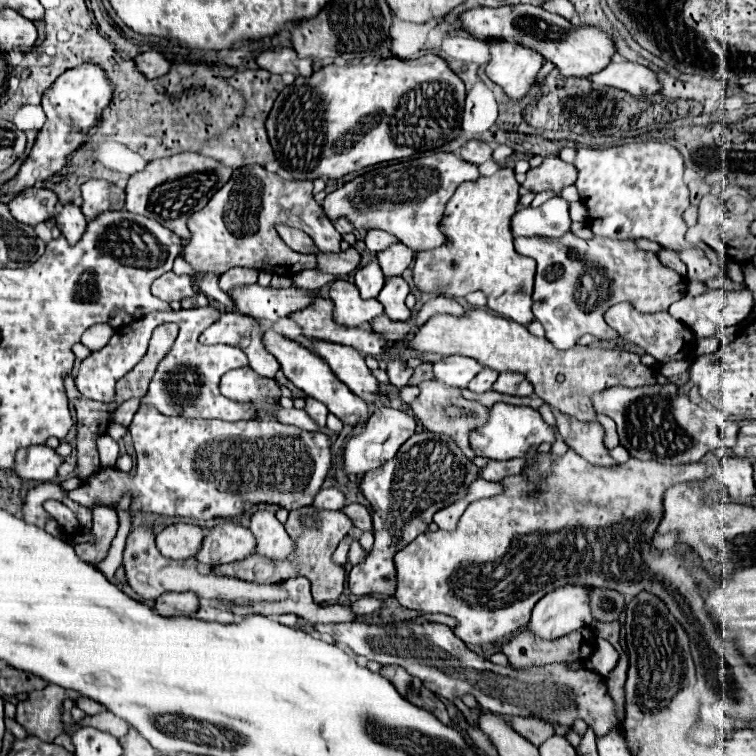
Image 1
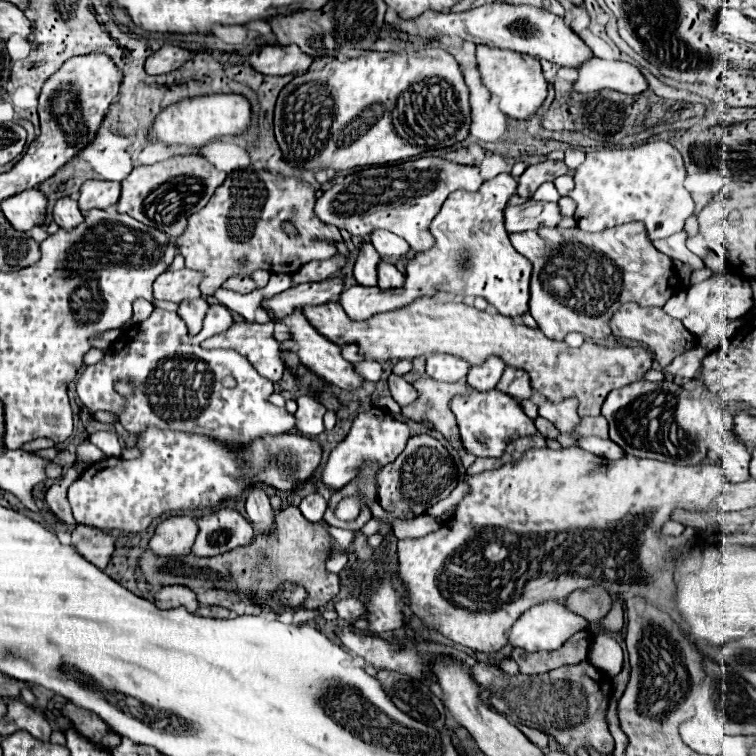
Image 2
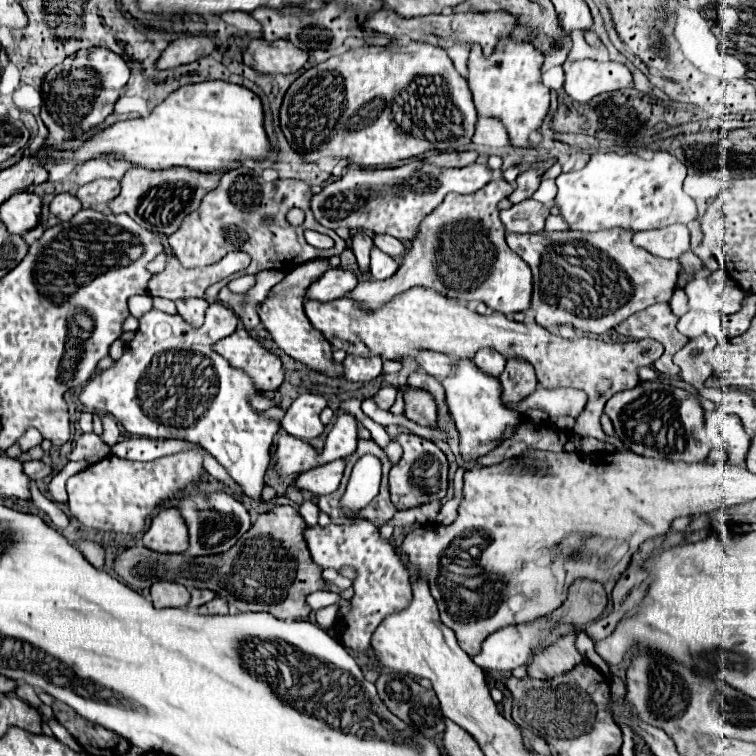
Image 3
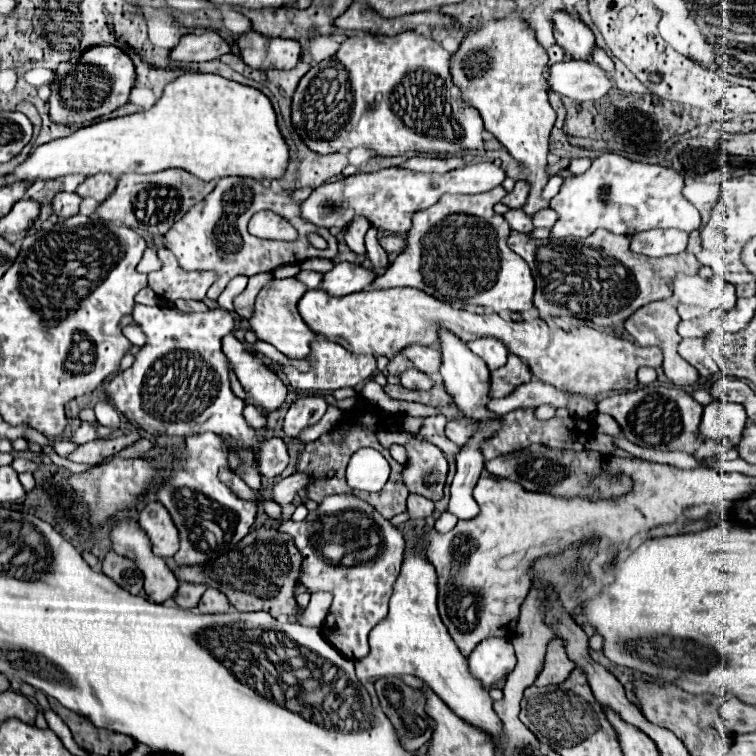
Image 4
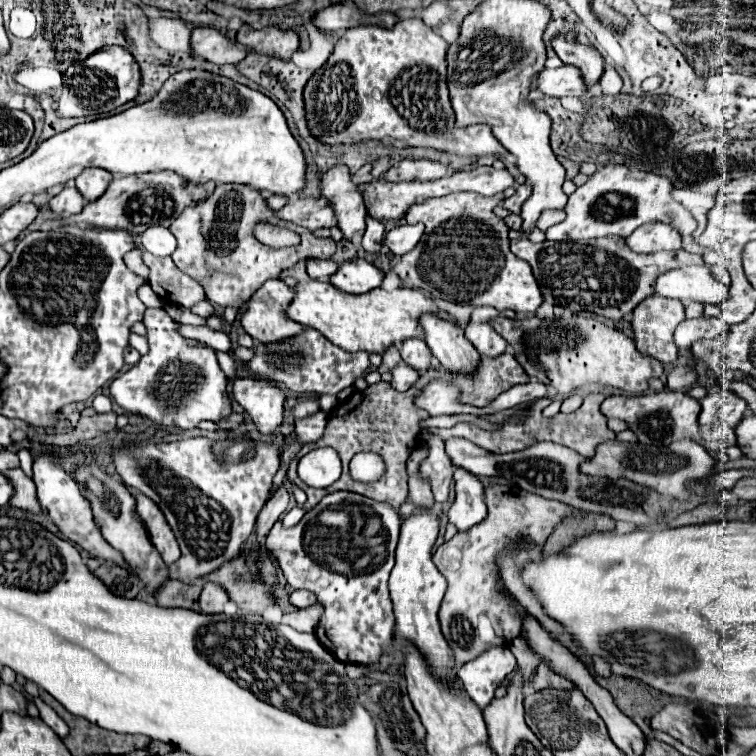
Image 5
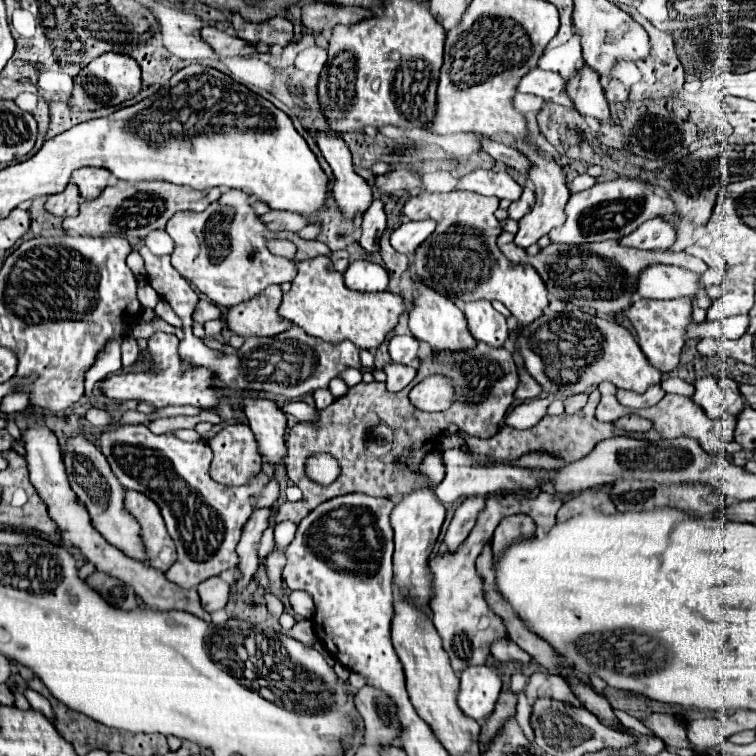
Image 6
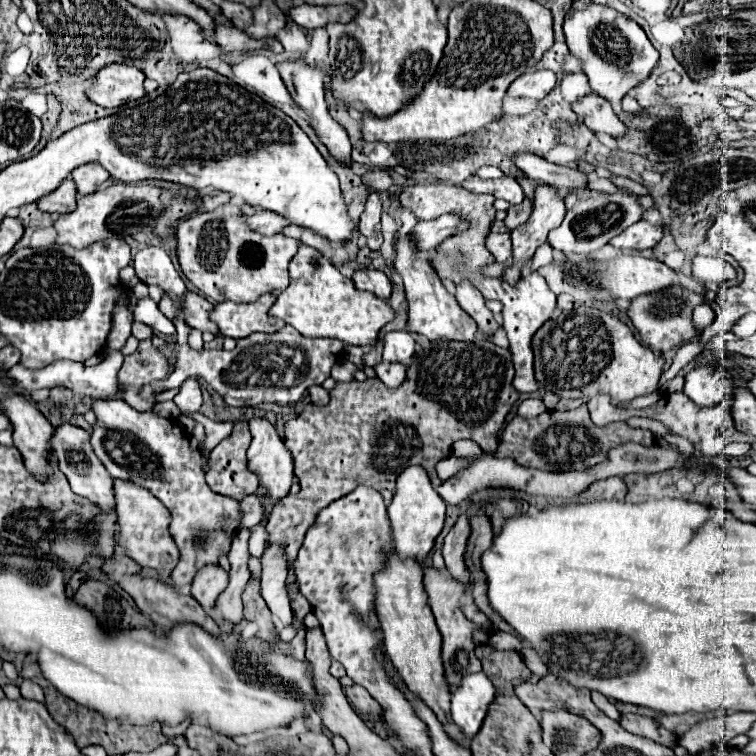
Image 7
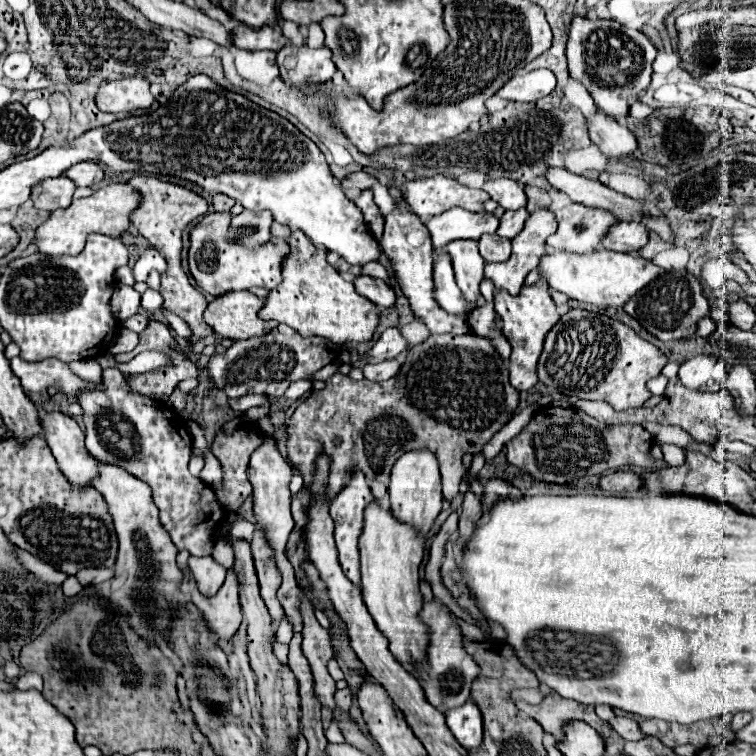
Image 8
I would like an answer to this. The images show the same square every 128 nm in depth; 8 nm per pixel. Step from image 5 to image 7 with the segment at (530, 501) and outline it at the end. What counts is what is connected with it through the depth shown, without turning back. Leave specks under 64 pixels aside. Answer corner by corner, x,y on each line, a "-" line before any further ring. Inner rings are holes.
426,568
424,570
424,588
428,594
428,606
436,618
438,630
442,634
442,662
444,662
444,678
448,684
448,690
456,690
462,682
462,678
482,672
482,666
478,658
474,656
476,644
472,642
472,632
478,628
474,622
470,622
462,610
460,610
460,598
466,594
466,586
460,584
458,580
450,578
444,570
436,568

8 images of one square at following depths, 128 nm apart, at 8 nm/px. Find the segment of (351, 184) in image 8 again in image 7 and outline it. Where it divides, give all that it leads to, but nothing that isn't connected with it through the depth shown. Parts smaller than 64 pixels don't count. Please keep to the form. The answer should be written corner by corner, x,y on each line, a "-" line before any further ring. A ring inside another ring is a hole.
366,172
362,176
362,184
376,190
376,192
384,192
392,186
392,178
386,172

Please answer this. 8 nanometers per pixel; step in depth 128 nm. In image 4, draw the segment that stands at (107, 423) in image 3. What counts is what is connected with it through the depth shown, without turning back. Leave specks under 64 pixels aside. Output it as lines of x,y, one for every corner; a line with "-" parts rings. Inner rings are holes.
100,400
94,406
94,412
96,412
96,420
102,426
112,426
112,428
118,428
120,426
120,414
114,410
114,406
108,400

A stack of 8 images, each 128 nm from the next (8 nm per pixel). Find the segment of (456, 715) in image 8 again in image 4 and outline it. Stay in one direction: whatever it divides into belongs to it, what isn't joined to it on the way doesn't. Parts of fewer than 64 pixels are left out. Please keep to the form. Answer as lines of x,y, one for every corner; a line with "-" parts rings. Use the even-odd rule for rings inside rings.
486,638
468,656
468,668
472,676
490,690
498,680
510,674
516,666
516,654
506,638

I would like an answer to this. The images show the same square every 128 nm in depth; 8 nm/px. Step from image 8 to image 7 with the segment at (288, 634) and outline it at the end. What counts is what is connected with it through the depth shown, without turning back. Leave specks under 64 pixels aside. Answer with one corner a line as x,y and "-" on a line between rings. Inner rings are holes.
270,546
270,550
266,550
262,556
262,598
266,600
272,616
280,620
280,626
290,626
292,610
286,596
286,556
282,552
282,546

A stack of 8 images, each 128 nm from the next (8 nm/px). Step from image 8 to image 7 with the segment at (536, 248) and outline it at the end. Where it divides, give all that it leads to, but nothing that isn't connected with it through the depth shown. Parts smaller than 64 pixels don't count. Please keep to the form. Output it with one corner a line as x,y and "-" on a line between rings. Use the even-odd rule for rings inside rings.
538,186
534,196
534,210
528,218
526,226
518,226
510,232
512,236
512,264
504,270
502,278
510,282
512,286
518,284
522,278
522,266
532,260
538,246
546,244
546,238
550,230
558,228
562,224
562,218
566,214
564,200
556,196
556,190
550,186

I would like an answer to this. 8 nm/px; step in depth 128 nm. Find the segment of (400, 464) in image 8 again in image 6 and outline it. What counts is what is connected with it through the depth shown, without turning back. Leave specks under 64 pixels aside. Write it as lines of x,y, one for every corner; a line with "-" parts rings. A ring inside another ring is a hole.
418,488
418,490
410,492
410,494
404,494
402,500
394,506
392,516
390,516
392,528
394,528
394,546
396,546
396,550
394,550
394,584
398,586
402,596
404,594
412,596
414,600
418,600
418,604
426,606
426,610
428,610
428,604
430,604
430,598
432,598
432,574
428,570
428,556
432,554
432,548
434,548
434,544
436,544
436,540
440,536
444,516
446,516
444,506
434,496
434,492
428,490
428,488

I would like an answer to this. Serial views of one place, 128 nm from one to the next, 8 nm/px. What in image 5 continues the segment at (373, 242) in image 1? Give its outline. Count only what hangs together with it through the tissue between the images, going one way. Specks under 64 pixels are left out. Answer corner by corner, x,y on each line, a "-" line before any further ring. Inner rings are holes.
404,224
404,226
396,226
390,232
386,232
386,240
384,244
388,246
390,252
394,252
396,256
404,256
406,252
410,252
422,238
424,234
424,226
418,224

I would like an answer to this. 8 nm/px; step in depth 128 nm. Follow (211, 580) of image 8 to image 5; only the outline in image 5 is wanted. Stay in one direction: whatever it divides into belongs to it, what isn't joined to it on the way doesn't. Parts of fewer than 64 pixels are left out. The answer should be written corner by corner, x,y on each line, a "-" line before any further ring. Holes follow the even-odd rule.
206,582
204,584
202,596
200,596
202,612
206,612
206,614
220,614
228,600
230,600
230,596
226,594
226,590
222,590
222,586
218,586
214,582

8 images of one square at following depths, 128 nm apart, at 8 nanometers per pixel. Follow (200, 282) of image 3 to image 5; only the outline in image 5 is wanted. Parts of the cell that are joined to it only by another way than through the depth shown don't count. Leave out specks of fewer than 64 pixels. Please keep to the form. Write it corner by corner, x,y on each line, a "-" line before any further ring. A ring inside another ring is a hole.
142,252
142,258
144,258
144,264
150,268
148,284
152,288
164,288
166,290
164,298
168,302
182,304
184,308
192,308
194,304
206,298
204,288
188,274
182,274
174,266
170,256
158,258
158,256
152,256
150,252

